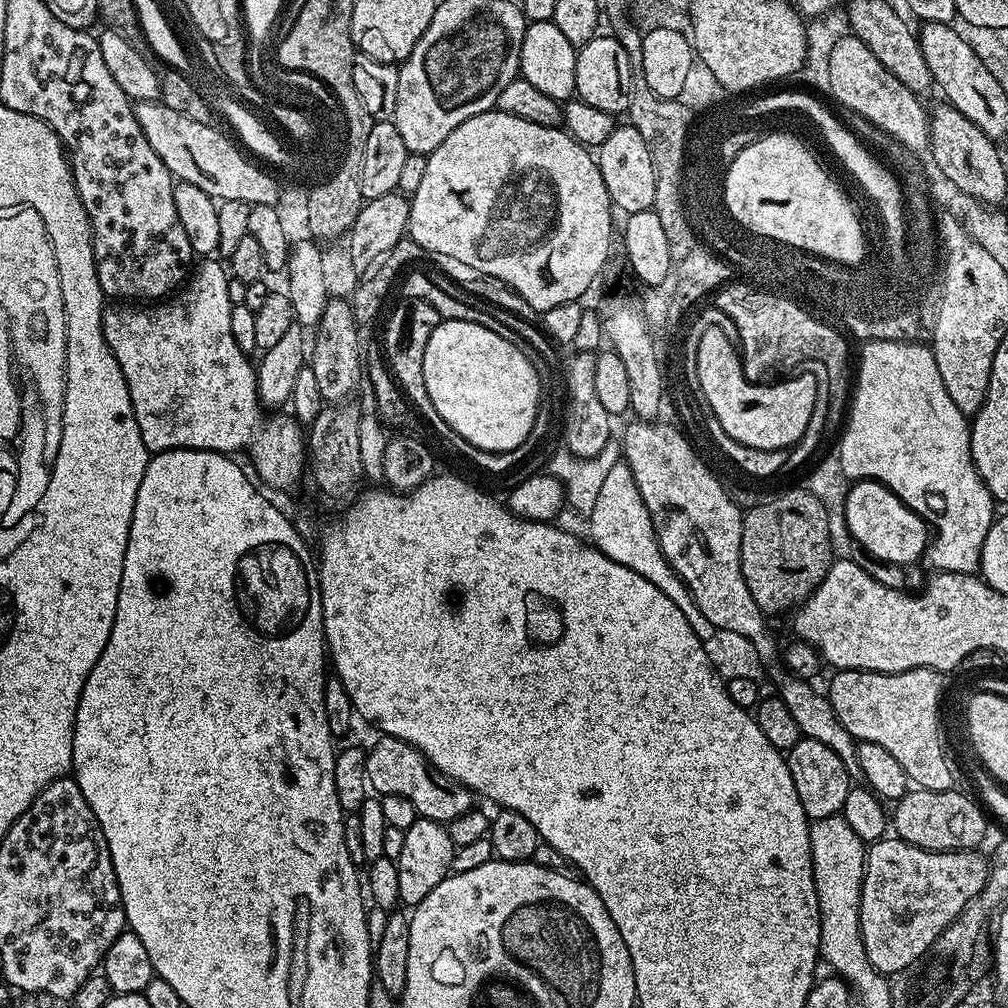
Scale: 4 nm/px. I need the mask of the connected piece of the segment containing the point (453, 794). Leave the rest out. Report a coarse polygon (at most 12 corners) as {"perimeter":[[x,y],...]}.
{"perimeter":[[381,735],[364,761],[369,789],[449,822],[472,791],[417,748]]}

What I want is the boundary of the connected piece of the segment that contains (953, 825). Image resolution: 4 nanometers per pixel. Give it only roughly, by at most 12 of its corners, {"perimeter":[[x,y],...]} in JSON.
{"perimeter":[[913,787],[895,835],[931,852],[979,849],[989,817],[956,791]]}

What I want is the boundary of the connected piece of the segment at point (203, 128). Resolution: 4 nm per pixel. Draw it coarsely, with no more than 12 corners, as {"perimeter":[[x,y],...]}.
{"perimeter":[[159,100],[138,126],[177,181],[217,202],[277,203],[270,173],[216,126]]}

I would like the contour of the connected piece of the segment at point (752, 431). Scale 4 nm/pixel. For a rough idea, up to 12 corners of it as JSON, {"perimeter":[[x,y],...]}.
{"perimeter":[[720,328],[698,382],[722,430],[764,454],[791,449],[816,411],[814,373],[751,384]]}

